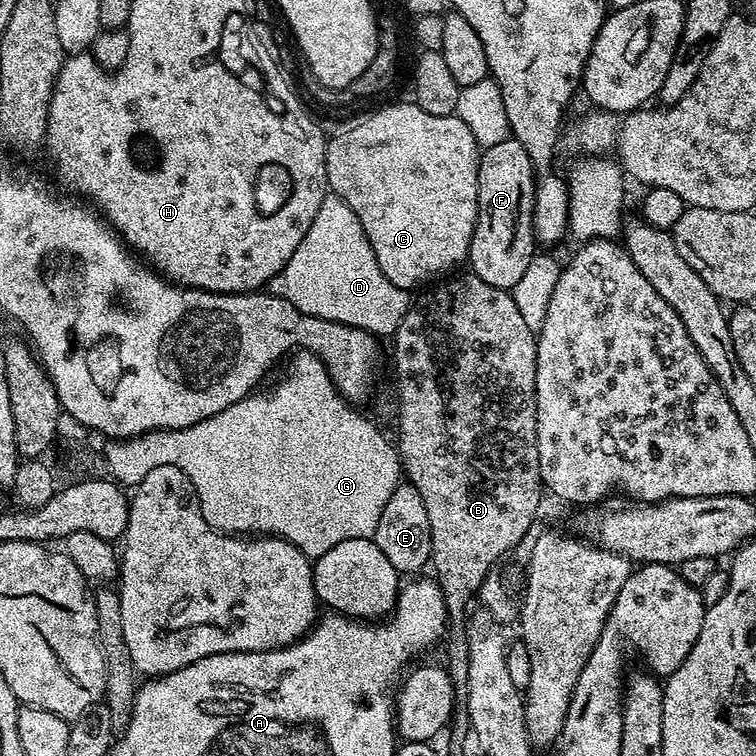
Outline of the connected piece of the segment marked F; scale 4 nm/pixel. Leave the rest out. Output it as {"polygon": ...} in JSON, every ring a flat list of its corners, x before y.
{"polygon":[[511,138,480,153,478,214,467,263,472,264,471,275,482,278,482,282,490,282,490,286,512,289,518,278,522,278,526,266,530,266,532,257,537,255,538,245,532,225,537,175,530,154]]}

